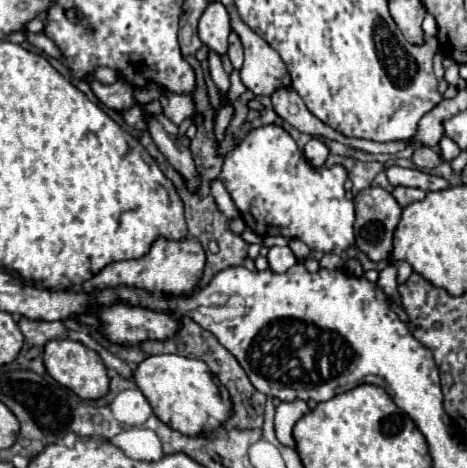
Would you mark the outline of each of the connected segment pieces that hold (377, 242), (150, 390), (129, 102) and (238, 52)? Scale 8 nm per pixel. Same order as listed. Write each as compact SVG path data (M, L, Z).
M369 186L369 188L361 190L353 198L353 202L355 202L355 214L357 214L357 220L355 220L355 242L357 242L357 246L373 262L385 260L391 252L391 246L393 246L393 230L401 218L401 206L397 204L397 200L393 200L393 194L383 190L381 186Z
M179 354L149 356L137 364L133 382L145 394L159 420L189 436L197 436L205 426L213 430L219 428L231 414L229 396L221 396L221 388L213 382L213 374L207 364L195 358L185 358Z
M123 78L117 80L115 84L101 84L99 80L91 82L91 90L93 94L99 98L99 102L103 102L107 108L113 108L117 112L131 108L135 104L133 100L133 86L129 82L125 82Z
M231 32L229 36L229 52L227 52L231 64L235 70L241 70L243 66L243 48L241 48L241 42L239 42L239 36L235 32Z

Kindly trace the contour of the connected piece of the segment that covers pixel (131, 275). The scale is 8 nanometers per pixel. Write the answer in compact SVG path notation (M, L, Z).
M159 238L153 242L147 256L137 260L125 260L125 262L113 262L105 266L99 274L95 274L91 280L83 284L83 290L91 292L95 288L105 286L137 286L145 288L149 292L163 292L163 294L191 294L203 274L205 266L205 252L197 240L165 240Z

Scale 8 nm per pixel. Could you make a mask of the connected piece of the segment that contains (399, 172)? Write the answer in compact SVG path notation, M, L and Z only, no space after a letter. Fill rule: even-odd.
M393 166L393 168L387 170L387 174L389 174L389 180L391 180L393 186L399 186L399 182L401 182L401 186L413 186L413 188L421 188L425 192L427 190L437 192L437 190L449 188L449 182L445 178L421 172L417 168L409 170L409 168L397 168L397 166Z

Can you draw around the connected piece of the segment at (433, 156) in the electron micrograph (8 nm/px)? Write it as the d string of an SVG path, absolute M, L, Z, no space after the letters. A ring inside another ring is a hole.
M421 146L421 148L417 148L411 160L415 162L415 166L425 168L425 170L433 170L435 166L441 164L441 156L439 156L433 148L429 148L429 146Z

